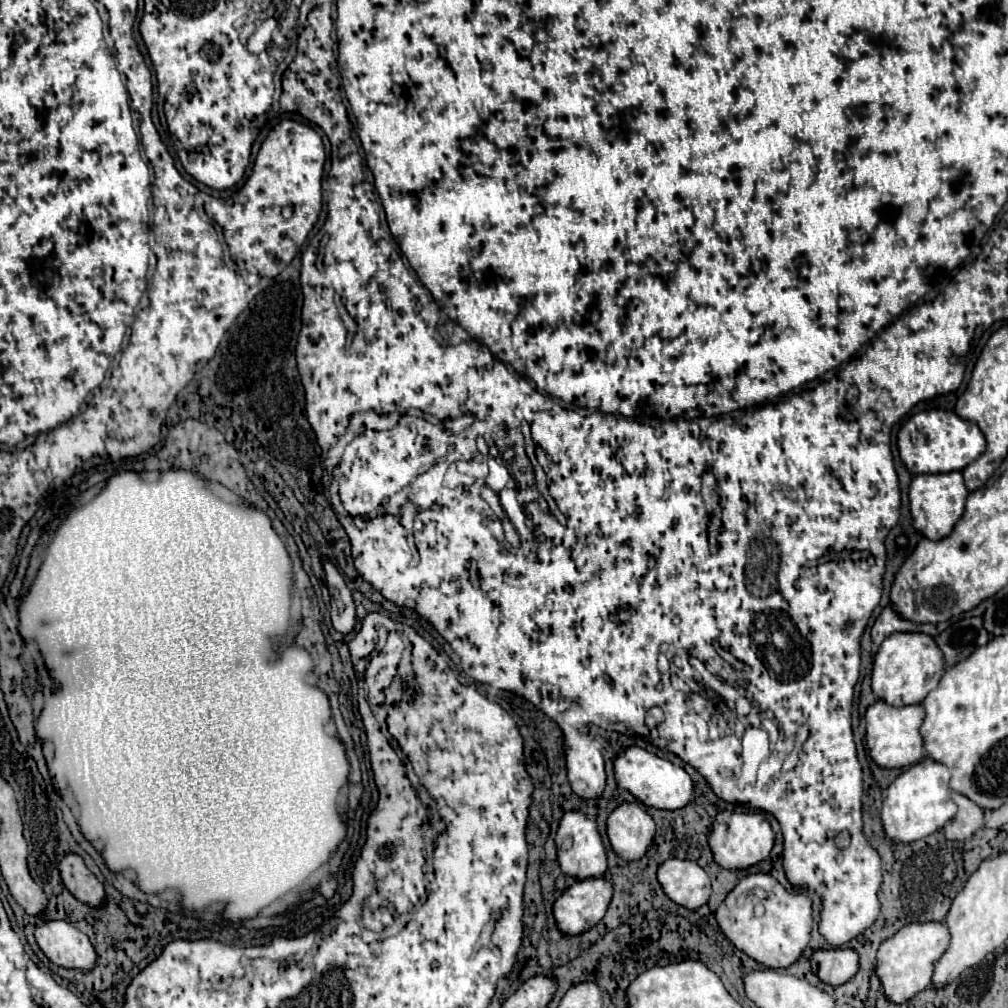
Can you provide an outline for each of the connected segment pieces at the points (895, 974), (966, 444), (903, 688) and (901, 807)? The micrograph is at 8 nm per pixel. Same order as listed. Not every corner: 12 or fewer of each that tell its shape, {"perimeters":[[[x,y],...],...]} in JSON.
{"perimeters":[[[945,922],[907,924],[877,952],[885,996],[925,990],[949,948]],[[947,410],[897,434],[911,474],[963,470],[985,452],[975,422]],[[895,632],[873,658],[871,688],[921,704],[945,674],[937,640]],[[909,766],[887,788],[885,834],[915,842],[945,826],[957,806],[949,768]]]}

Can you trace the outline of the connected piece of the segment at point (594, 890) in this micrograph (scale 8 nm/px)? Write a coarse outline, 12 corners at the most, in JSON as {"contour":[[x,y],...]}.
{"contour":[[607,876],[577,880],[553,906],[575,936],[603,920],[613,898]]}

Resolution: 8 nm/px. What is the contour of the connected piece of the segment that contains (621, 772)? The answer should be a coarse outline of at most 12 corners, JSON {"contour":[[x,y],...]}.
{"contour":[[643,748],[615,760],[615,778],[645,806],[679,810],[691,776]]}

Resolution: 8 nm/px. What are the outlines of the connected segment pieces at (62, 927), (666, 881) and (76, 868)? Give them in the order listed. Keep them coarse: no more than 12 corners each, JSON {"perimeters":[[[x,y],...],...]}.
{"perimeters":[[[65,920],[35,926],[35,940],[57,966],[91,970],[89,938]],[[669,858],[657,878],[691,910],[711,898],[711,876],[691,860]],[[67,854],[59,872],[67,890],[81,902],[99,906],[103,884],[79,854]]]}

